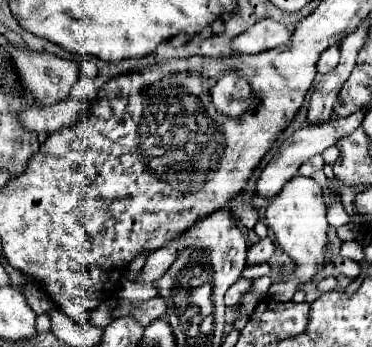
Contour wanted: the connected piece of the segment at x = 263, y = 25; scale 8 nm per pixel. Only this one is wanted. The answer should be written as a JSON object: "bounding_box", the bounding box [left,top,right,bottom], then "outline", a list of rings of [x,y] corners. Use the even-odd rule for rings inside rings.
{"bounding_box":[233,18,293,54],"outline":[[[265,18],[253,24],[245,34],[237,36],[233,40],[233,50],[237,54],[259,54],[259,52],[265,52],[265,50],[271,50],[289,42],[291,34],[293,32],[285,24]]]}

